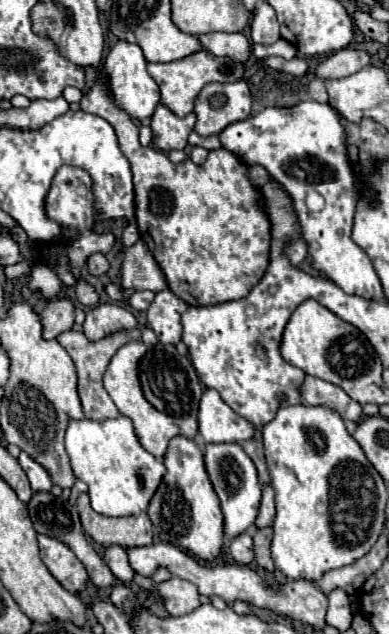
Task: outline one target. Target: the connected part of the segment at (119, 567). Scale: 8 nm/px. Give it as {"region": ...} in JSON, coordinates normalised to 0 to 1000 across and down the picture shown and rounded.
{"region":[[[308,860],[278,863],[272,872],[267,872],[267,882],[272,882],[283,901],[298,907],[298,913],[308,913],[314,920],[339,920],[350,901],[334,894],[329,872],[324,872],[319,863],[308,863]]]}

